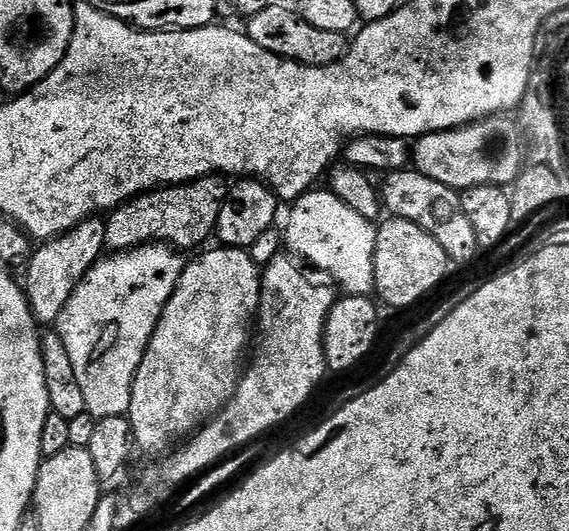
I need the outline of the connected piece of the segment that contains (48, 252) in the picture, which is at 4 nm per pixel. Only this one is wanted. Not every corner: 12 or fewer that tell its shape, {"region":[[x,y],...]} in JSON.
{"region":[[85,218],[41,243],[25,267],[34,321],[57,323],[106,250]]}

